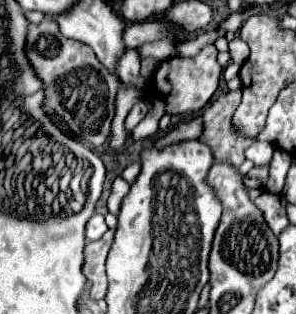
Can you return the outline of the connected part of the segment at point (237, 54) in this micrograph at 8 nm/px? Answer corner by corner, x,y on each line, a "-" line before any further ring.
235,36
229,42
229,54
231,54
231,60
237,64
243,64
245,58
249,58
249,46
241,40
241,36

